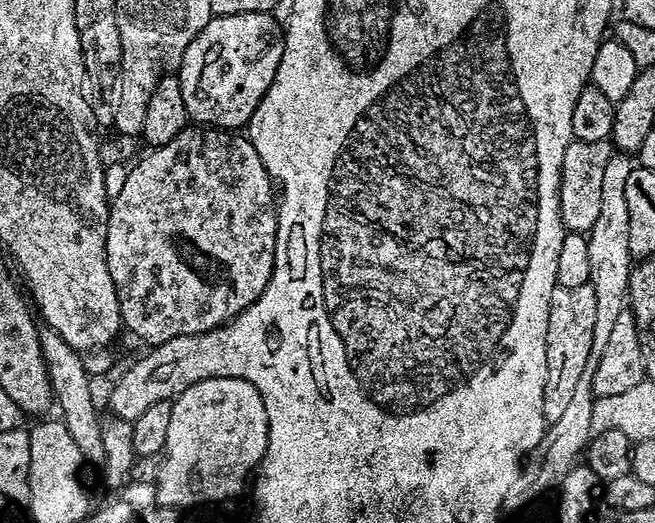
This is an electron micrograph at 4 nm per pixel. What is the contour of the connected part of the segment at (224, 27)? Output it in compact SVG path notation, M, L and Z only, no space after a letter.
M239 12L229 16L213 15L206 26L192 39L190 46L184 48L184 56L180 59L178 75L182 86L182 102L186 102L186 110L197 121L210 122L216 130L240 130L251 120L258 102L268 89L269 77L260 76L264 68L259 60L268 52L272 44L272 35L276 32L273 17L267 12Z

